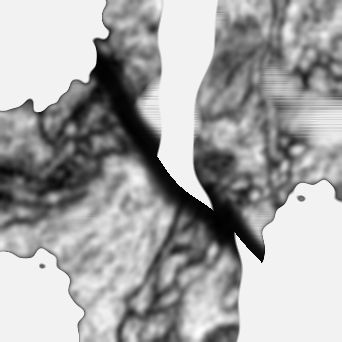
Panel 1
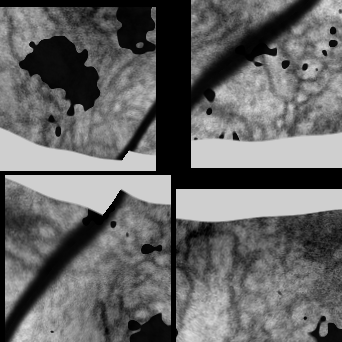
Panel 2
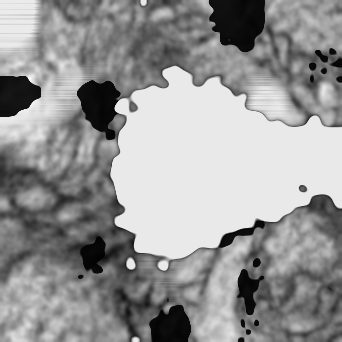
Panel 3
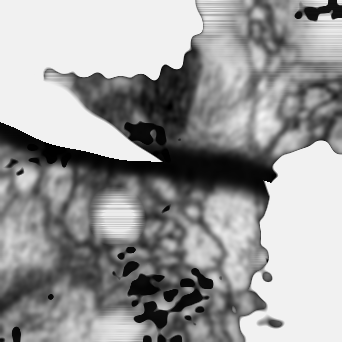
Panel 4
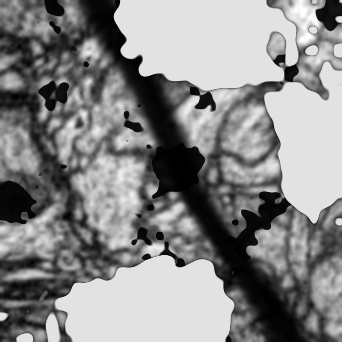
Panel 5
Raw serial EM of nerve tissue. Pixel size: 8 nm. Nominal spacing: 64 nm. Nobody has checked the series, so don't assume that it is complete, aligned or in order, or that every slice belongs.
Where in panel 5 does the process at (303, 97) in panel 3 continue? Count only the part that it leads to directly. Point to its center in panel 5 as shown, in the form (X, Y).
(73, 102)

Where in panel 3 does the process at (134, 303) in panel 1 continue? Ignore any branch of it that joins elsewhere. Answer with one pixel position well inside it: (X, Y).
(137, 291)

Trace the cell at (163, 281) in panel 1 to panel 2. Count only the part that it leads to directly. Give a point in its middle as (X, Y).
(142, 294)

